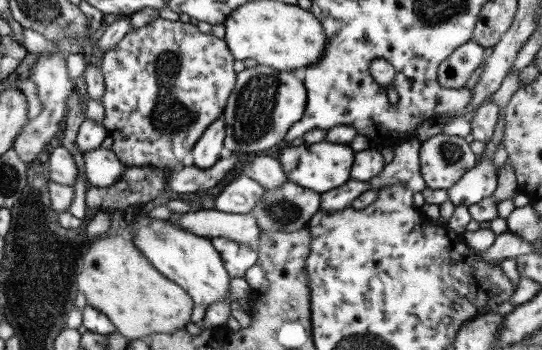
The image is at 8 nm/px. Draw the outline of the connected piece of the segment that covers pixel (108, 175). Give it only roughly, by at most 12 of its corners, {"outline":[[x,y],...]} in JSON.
{"outline":[[111,149],[82,154],[89,185],[107,187],[125,167]]}

